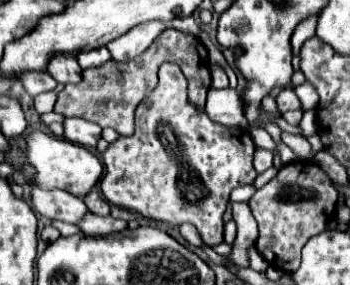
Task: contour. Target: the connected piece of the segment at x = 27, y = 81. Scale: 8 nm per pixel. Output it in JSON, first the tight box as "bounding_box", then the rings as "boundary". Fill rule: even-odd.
{"bounding_box":[21,73,57,95],"boundary":[[[23,73],[21,83],[29,95],[39,95],[45,91],[53,91],[57,87],[57,81],[49,73]]]}

